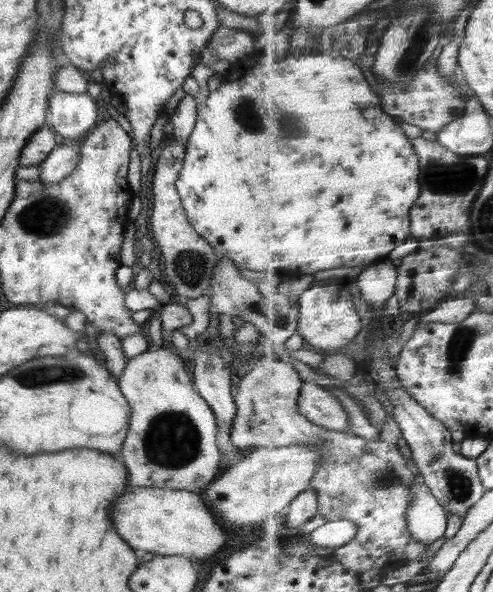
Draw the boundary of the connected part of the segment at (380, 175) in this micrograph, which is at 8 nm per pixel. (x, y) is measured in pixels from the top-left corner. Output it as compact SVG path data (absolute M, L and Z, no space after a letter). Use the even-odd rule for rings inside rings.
M300 50L299 55L301 57L297 57L297 53L293 55L294 52L284 53L285 61L269 61L269 63L245 63L245 67L241 69L241 71L237 71L237 81L225 81L222 83L217 90L214 91L204 91L205 94L198 100L197 106L197 120L195 121L195 126L193 127L193 132L189 136L187 143L185 145L185 153L183 160L183 165L178 175L178 180L175 182L176 190L180 195L180 200L185 210L185 215L189 220L189 223L193 226L193 229L203 238L209 245L214 249L214 252L219 255L221 258L227 258L233 261L235 265L240 269L247 273L247 275L255 275L255 272L263 272L269 271L269 269L283 269L283 267L293 267L293 269L297 269L299 265L303 267L303 273L317 273L317 271L325 271L325 269L335 269L335 267L363 267L364 269L372 266L378 261L385 260L391 251L395 251L399 245L403 245L403 243L407 243L407 240L412 239L412 215L411 210L414 209L415 203L418 202L418 199L422 197L422 164L420 163L419 154L415 149L414 140L407 137L407 133L403 129L401 129L401 125L396 121L397 116L391 115L390 112L387 112L384 107L384 100L373 91L373 85L367 81L367 77L363 73L363 69L355 63L355 61L351 61L351 59L345 59L345 57L335 57L335 55L323 55L319 53L317 50L306 51ZM239 83L269 83L269 85L281 85L281 87L287 87L287 89L241 89L241 85ZM305 95L313 95L311 99L309 99L309 109L305 109ZM285 113L291 113L291 115L297 115L299 117L299 121L301 121L301 135L299 137L279 137L279 133L263 133L263 127L259 129L255 129L255 127L251 127L251 123L263 123L263 121L281 121L281 117L285 115Z

